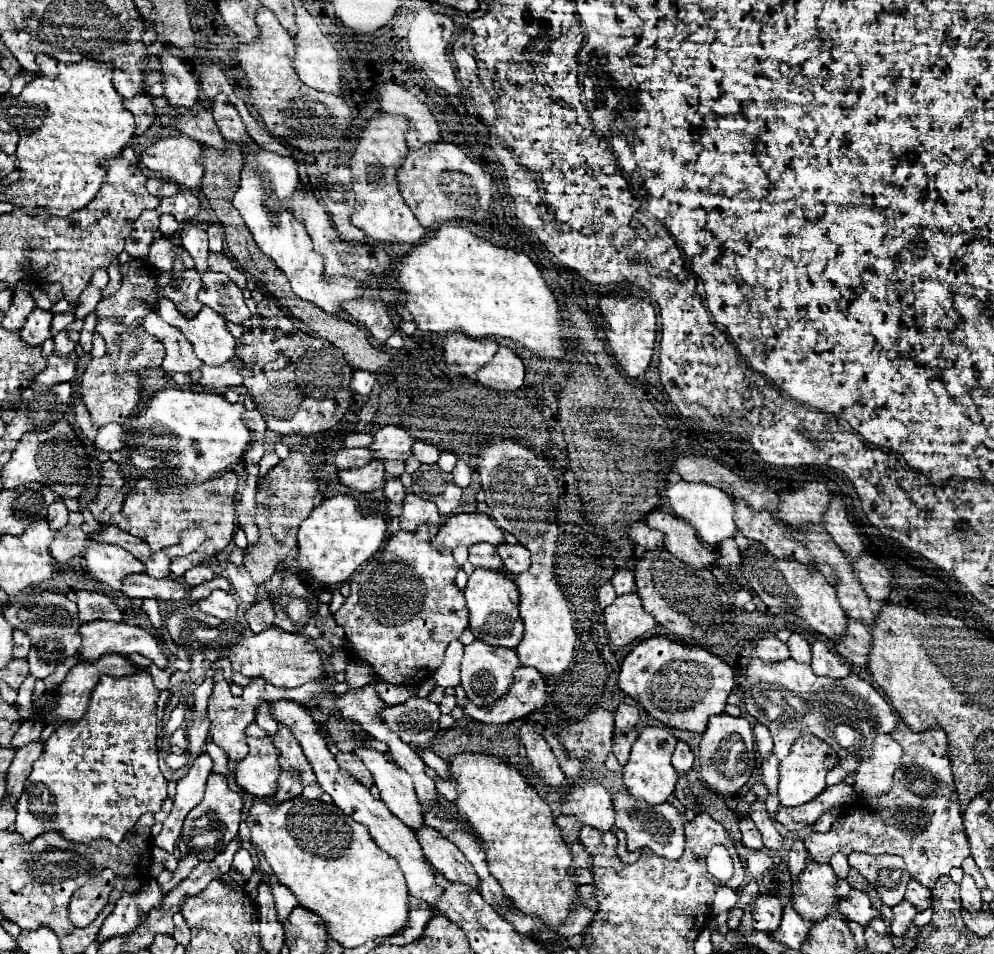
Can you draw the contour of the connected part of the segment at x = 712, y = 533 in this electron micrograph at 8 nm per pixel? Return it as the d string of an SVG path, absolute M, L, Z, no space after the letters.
M679 481L679 483L671 483L669 491L665 491L663 495L669 499L673 513L677 517L689 521L697 529L701 541L705 541L707 545L717 545L723 539L729 539L729 537L733 537L733 533L737 533L737 527L735 527L735 521L733 521L735 507L733 507L731 497L725 491L711 487L707 483Z

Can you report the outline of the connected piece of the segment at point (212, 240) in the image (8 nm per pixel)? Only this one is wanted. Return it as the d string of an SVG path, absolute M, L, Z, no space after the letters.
M219 225L207 227L209 233L209 251L211 253L221 253L223 251L223 229Z

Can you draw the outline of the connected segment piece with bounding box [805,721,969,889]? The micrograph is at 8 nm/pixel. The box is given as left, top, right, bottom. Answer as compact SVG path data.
M897 721L891 737L903 747L901 767L893 775L891 789L875 799L857 797L827 833L809 833L805 847L815 863L829 863L835 853L851 855L853 851L899 855L905 859L911 877L933 889L939 877L949 875L953 867L961 867L963 859L969 857L969 841L963 833L961 803L947 757L945 731L929 727L917 733L903 721Z

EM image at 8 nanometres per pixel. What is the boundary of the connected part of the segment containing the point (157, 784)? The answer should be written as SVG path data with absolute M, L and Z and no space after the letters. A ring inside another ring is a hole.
M137 671L123 677L103 675L91 693L87 713L79 723L59 725L43 747L43 755L35 761L21 799L15 805L17 833L31 841L45 831L57 831L73 843L91 843L93 839L109 839L119 845L123 835L133 829L143 813L161 811L167 801L167 781L157 763L157 715L155 701L159 689L147 671Z

